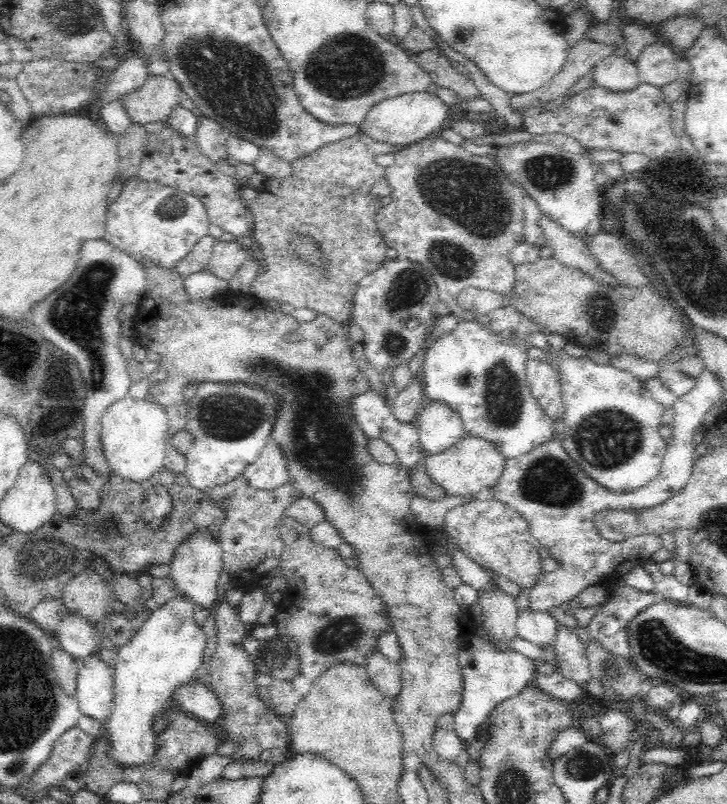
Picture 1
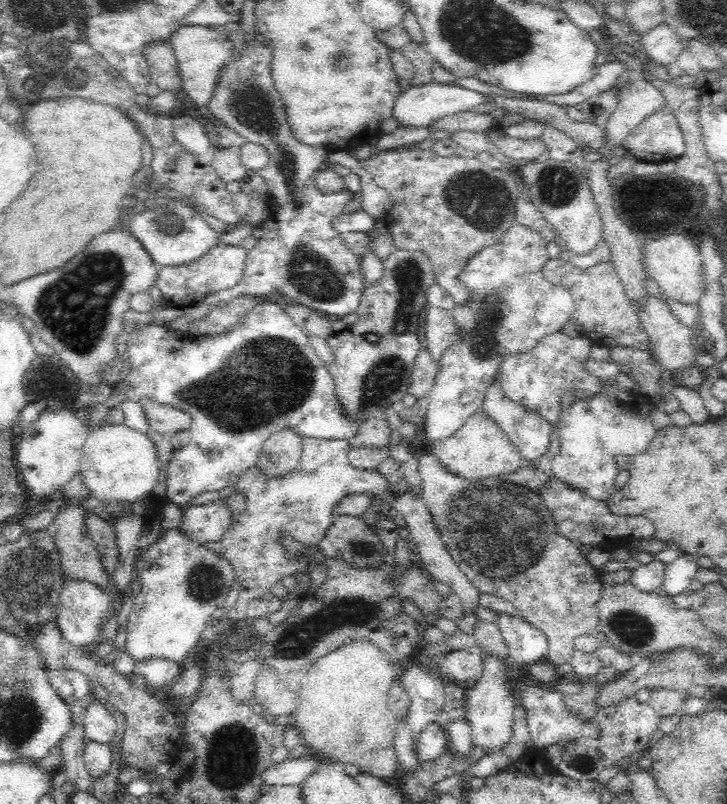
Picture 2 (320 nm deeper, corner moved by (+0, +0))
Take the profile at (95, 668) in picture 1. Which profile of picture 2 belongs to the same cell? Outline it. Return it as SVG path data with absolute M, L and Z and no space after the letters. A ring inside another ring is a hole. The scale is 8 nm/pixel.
M96 701L86 710L84 729L87 742L112 746L117 725L112 714L99 701Z

